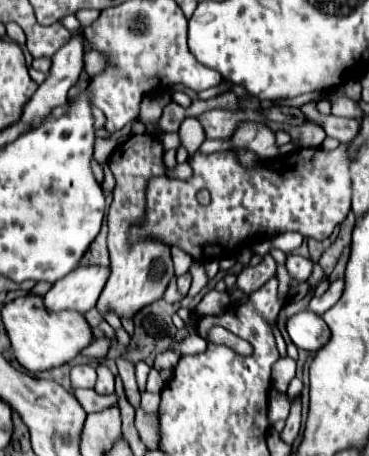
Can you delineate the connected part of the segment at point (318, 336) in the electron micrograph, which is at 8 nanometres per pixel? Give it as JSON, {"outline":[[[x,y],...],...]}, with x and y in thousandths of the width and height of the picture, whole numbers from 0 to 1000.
{"outline":[[[824,680],[791,693],[780,702],[780,732],[808,763],[835,772],[867,768],[894,746],[889,715],[878,711],[873,693],[851,689],[846,680]]]}

